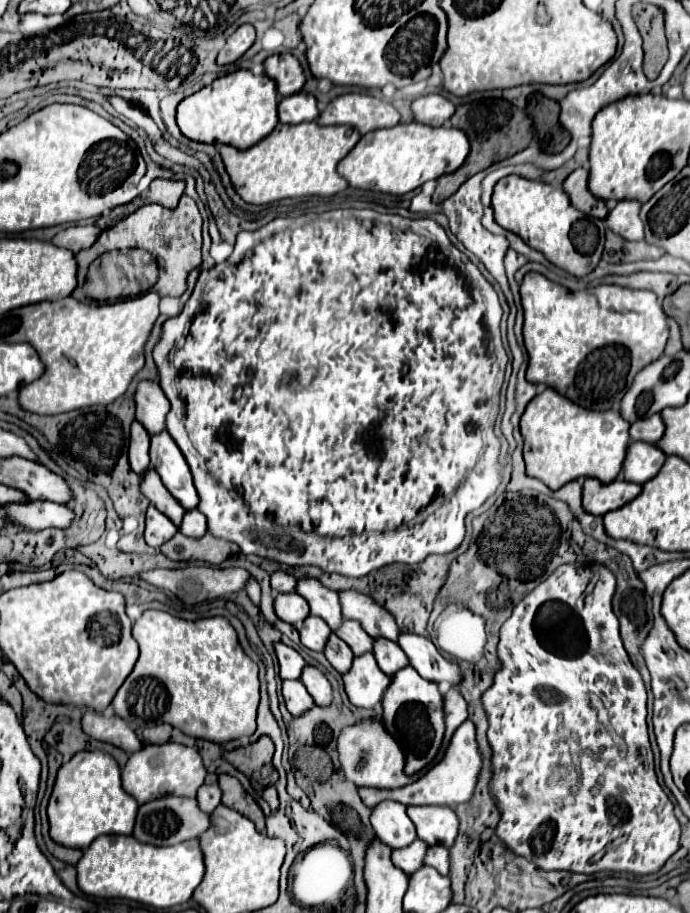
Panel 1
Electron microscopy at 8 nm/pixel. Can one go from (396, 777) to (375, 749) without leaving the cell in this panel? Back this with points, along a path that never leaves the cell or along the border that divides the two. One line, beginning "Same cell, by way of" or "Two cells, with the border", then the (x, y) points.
Same cell, by way of (387, 779)

